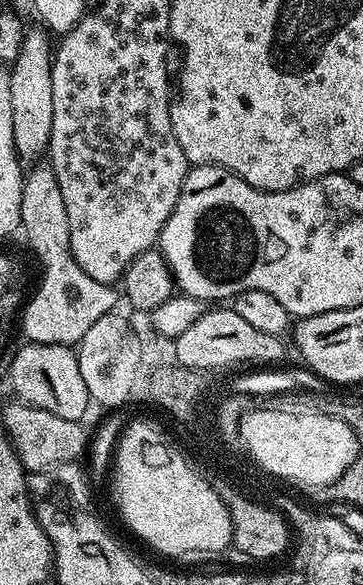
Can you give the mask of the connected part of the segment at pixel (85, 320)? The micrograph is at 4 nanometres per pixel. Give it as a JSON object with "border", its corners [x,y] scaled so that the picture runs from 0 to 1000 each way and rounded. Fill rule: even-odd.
{"border":[[[96,279],[83,284],[63,306],[58,326],[58,398],[74,403],[74,419],[96,431],[102,444],[118,451],[118,475],[85,508],[85,516],[63,528],[63,569],[77,585],[124,586],[127,590],[215,591],[218,581],[278,545],[278,538],[309,533],[320,526],[317,501],[309,489],[267,484],[267,477],[245,477],[234,463],[201,443],[196,410],[190,409],[190,366],[179,361],[179,340],[168,340],[168,320],[157,313],[157,299],[138,280]]]}

